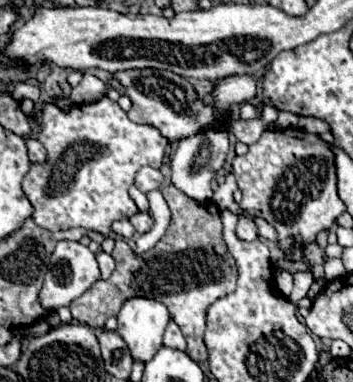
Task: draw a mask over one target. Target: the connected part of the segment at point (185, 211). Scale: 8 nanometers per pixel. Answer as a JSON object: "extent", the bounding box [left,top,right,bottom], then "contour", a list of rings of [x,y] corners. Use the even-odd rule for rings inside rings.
{"extent":[69,185,239,363],"contour":[[[173,185],[163,187],[161,193],[167,199],[169,209],[173,213],[165,237],[153,249],[141,255],[133,255],[125,239],[119,239],[117,249],[113,249],[111,253],[111,257],[115,259],[115,271],[111,273],[111,277],[99,279],[89,291],[77,297],[69,305],[69,309],[73,319],[97,329],[103,327],[109,317],[117,317],[121,305],[127,299],[149,297],[161,301],[169,309],[171,319],[179,325],[181,333],[187,339],[185,353],[195,363],[203,363],[207,361],[207,351],[203,341],[207,307],[219,297],[235,291],[239,273],[237,273],[235,259],[231,257],[223,241],[223,225],[221,225],[221,213],[217,205],[213,201],[199,203],[195,199],[189,199]]]}

